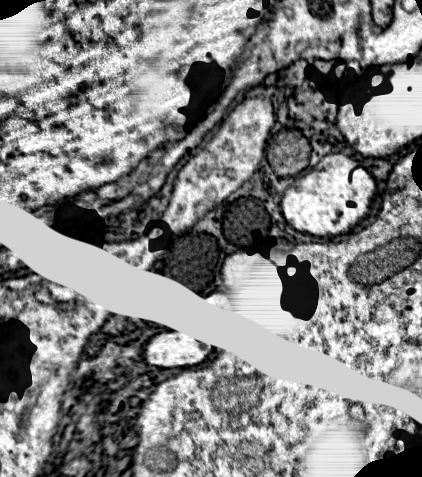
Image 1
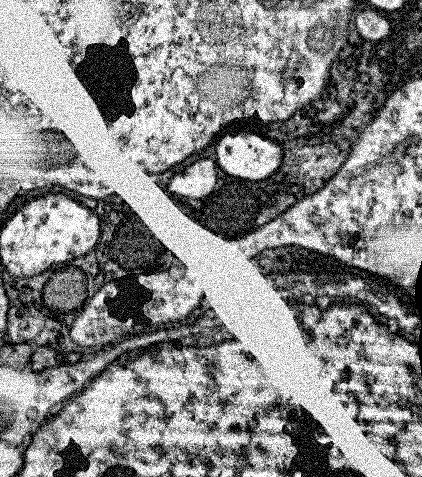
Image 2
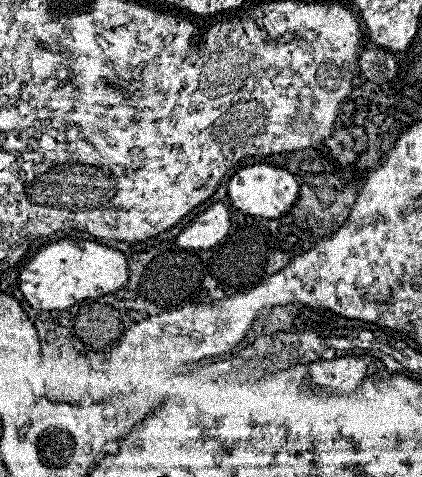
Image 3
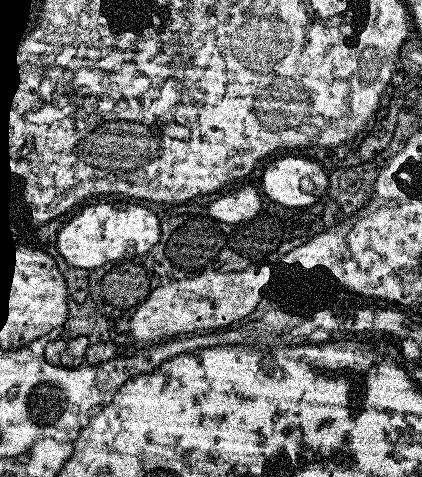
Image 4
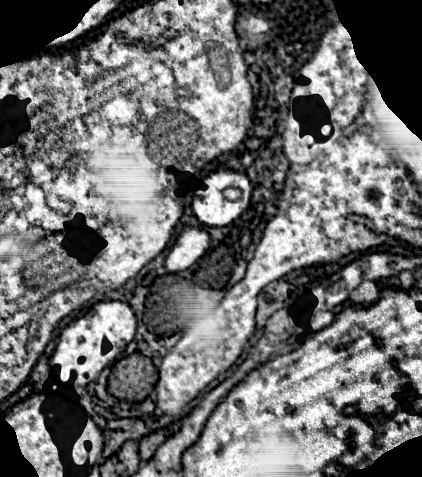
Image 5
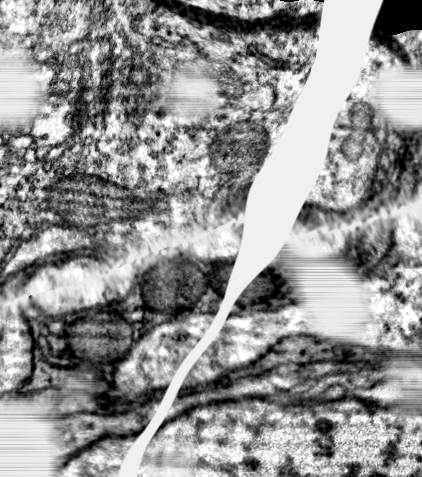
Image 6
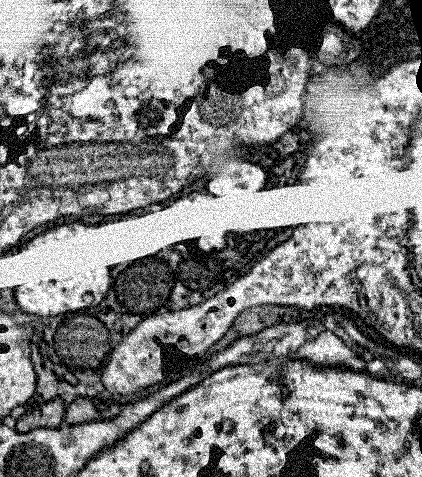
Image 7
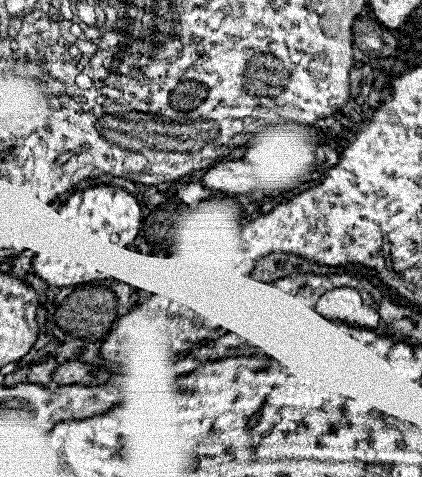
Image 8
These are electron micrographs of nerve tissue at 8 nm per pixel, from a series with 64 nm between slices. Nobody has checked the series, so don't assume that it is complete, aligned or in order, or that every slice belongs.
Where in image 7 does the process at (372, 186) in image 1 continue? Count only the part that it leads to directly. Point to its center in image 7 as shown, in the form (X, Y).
(52, 289)

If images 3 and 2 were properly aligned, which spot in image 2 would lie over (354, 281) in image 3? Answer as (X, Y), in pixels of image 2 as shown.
(346, 228)

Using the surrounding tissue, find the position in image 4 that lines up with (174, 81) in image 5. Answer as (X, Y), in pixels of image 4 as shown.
(320, 62)

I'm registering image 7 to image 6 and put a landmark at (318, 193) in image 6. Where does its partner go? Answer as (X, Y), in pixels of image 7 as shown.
(248, 127)

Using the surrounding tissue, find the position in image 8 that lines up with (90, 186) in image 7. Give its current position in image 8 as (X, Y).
(133, 151)

